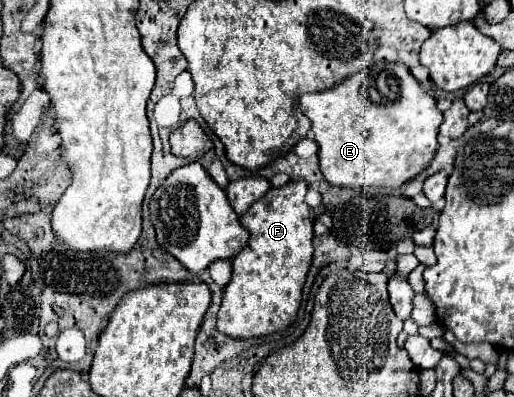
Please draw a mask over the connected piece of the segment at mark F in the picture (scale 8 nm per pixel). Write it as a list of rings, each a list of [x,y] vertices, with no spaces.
[[[291,180],[281,188],[271,188],[261,200],[251,204],[249,210],[239,218],[243,228],[247,228],[251,234],[247,244],[249,250],[241,250],[231,260],[233,276],[225,288],[223,304],[217,314],[219,332],[231,338],[251,338],[251,336],[265,336],[283,330],[293,322],[299,310],[301,290],[313,256],[313,218],[311,218],[311,208],[305,204],[305,194],[307,194],[307,182]]]

